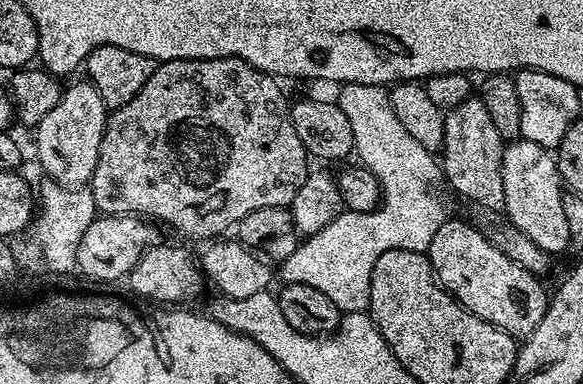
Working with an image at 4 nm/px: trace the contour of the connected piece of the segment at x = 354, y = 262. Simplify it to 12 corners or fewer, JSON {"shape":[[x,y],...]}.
{"shape":[[389,89],[336,101],[382,199],[299,241],[281,281],[370,307],[376,260],[427,253],[448,214],[435,155],[396,120]]}

